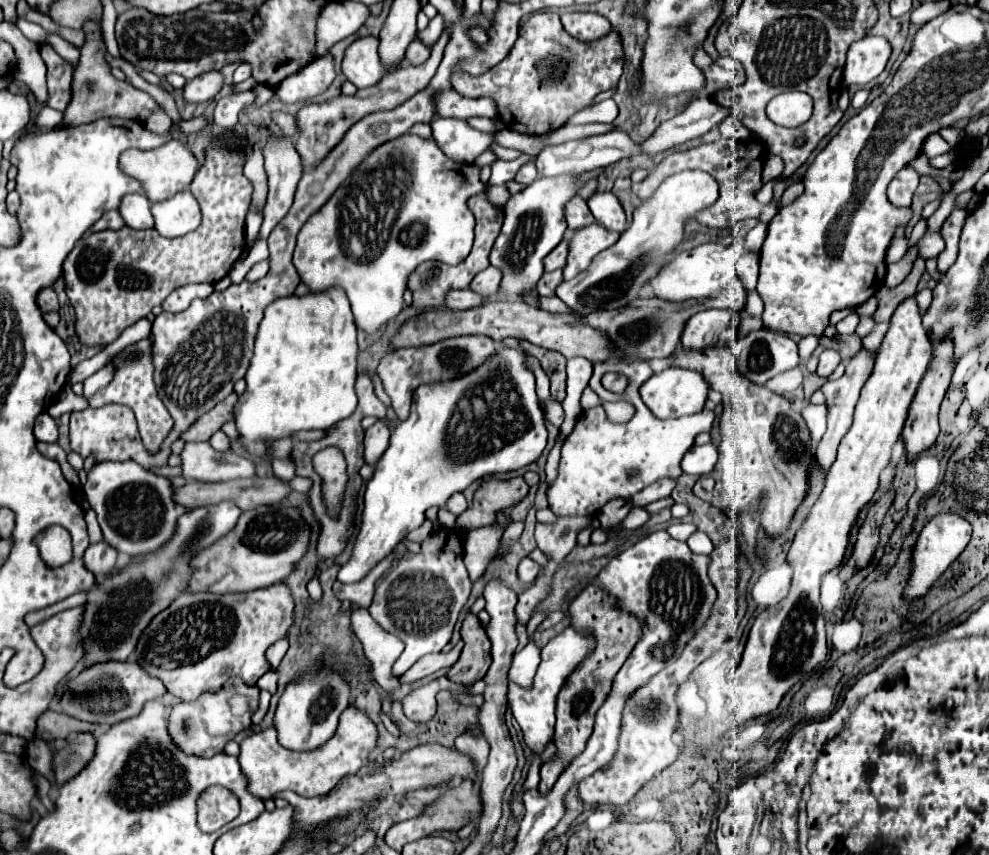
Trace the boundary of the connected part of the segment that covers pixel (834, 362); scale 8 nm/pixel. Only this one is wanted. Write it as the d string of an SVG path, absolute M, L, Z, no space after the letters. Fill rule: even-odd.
M824 350L820 354L820 364L818 364L818 376L826 378L834 372L834 368L840 364L840 354L832 352L832 350Z

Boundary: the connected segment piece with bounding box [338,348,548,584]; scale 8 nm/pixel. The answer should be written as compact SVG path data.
M502 348L498 358L480 366L464 378L442 382L440 386L420 386L412 398L412 410L406 422L400 422L392 432L390 446L374 466L374 476L366 484L362 524L352 544L352 554L346 564L340 566L338 580L344 584L360 582L392 548L414 528L424 522L424 512L430 506L438 506L438 520L445 528L453 528L456 516L446 510L446 500L468 488L474 480L490 474L510 472L524 468L538 460L546 448L548 432L544 416L534 390L534 374L524 368L524 352Z

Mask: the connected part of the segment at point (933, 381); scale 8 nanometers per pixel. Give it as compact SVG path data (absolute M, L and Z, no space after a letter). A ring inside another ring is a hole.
M946 340L946 342L940 342L936 346L936 356L930 362L930 372L924 376L924 380L918 386L916 398L914 398L914 402L910 406L910 412L908 412L906 426L902 430L902 440L904 440L908 462L916 460L918 454L922 454L924 450L930 450L934 446L936 438L938 438L938 432L940 432L940 428L938 428L938 410L940 410L940 402L942 402L942 398L948 390L950 376L952 376L952 344Z

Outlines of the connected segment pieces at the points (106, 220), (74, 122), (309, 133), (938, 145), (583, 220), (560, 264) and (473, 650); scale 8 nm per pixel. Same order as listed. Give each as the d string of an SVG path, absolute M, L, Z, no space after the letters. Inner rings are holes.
M108 210L94 226L92 230L94 232L100 232L100 230L120 230L124 226L124 218L120 216L120 210Z
M90 22L86 28L86 44L80 48L80 60L78 66L74 68L74 78L72 78L72 100L64 110L64 118L58 124L58 128L74 128L80 124L88 124L100 118L136 118L136 120L146 120L150 112L158 106L154 98L138 88L134 88L130 82L120 82L110 74L110 66L104 60L104 42L100 36L100 26Z
M450 24L442 36L436 40L436 44L432 46L432 54L430 58L420 64L420 66L400 66L396 72L388 74L382 82L378 82L376 86L372 86L372 90L358 90L354 96L336 96L332 98L330 102L324 102L324 104L310 104L310 106L304 106L300 112L298 112L298 128L300 128L300 138L296 140L296 150L302 158L302 166L304 170L310 170L310 168L316 168L328 154L330 150L344 138L344 134L348 132L348 128L352 124L356 124L360 118L364 118L366 114L372 114L372 112L378 112L378 110L394 110L396 106L404 104L406 100L410 100L414 94L418 94L420 90L424 90L432 76L436 74L438 70L438 64L442 60L442 54L444 54L444 48L452 36L452 28L454 24Z
M928 136L926 138L926 142L924 142L924 154L928 156L928 158L934 158L934 156L938 156L938 154L944 154L944 152L948 152L952 146L942 138L942 136Z
M576 196L576 198L572 198L572 202L568 202L568 206L566 206L566 222L568 222L568 230L574 232L574 230L580 230L580 228L584 228L584 226L594 224L596 220L594 220L588 204L586 204L580 196Z
M568 236L560 242L560 246L556 246L556 248L544 258L546 272L552 272L552 270L556 270L556 268L564 268L564 266L566 266L566 258L568 258Z
M470 610L462 620L460 636L464 640L464 648L458 662L450 668L448 678L460 684L474 684L476 680L486 676L492 658L490 658L490 640L486 636L486 630L480 624L478 616L472 614Z

